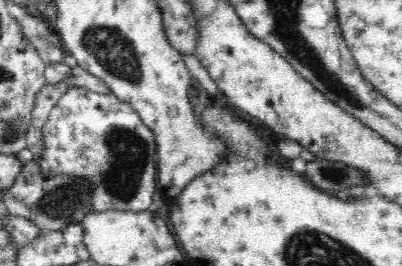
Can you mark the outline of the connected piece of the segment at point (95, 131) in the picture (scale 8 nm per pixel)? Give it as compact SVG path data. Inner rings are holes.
M69 88L52 107L46 124L41 128L42 157L38 164L44 177L80 177L90 185L90 205L93 212L110 210L145 212L153 204L157 185L157 144L131 104L118 100L112 93L98 94L86 88Z

